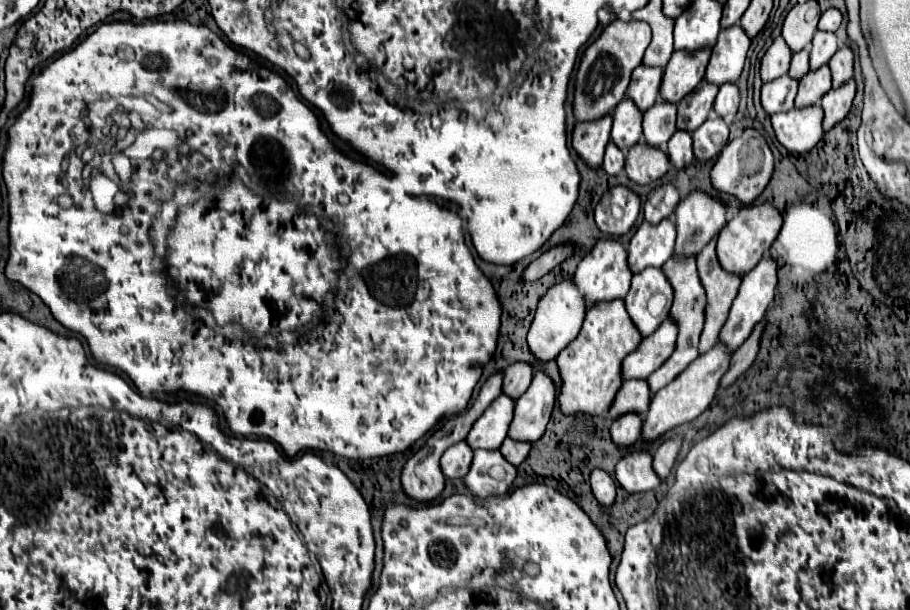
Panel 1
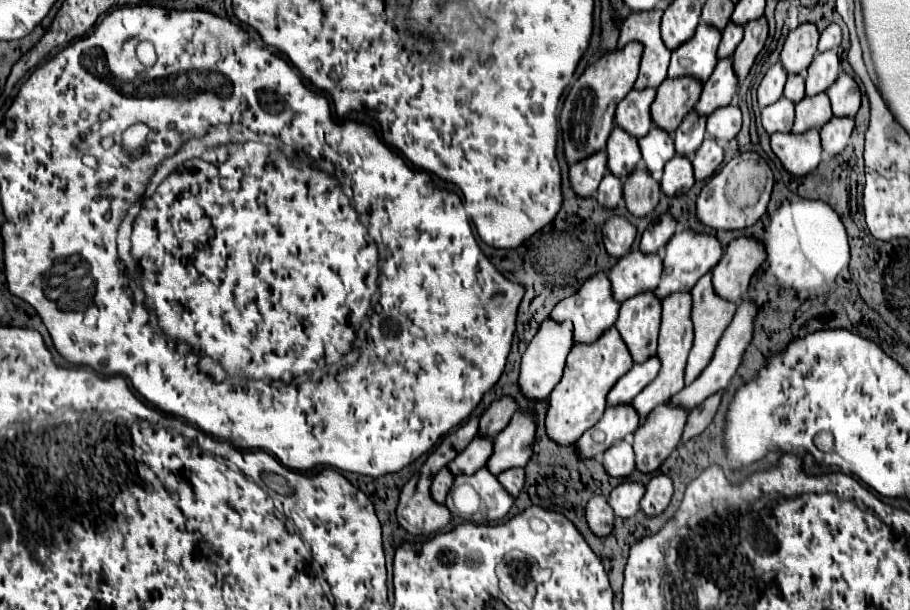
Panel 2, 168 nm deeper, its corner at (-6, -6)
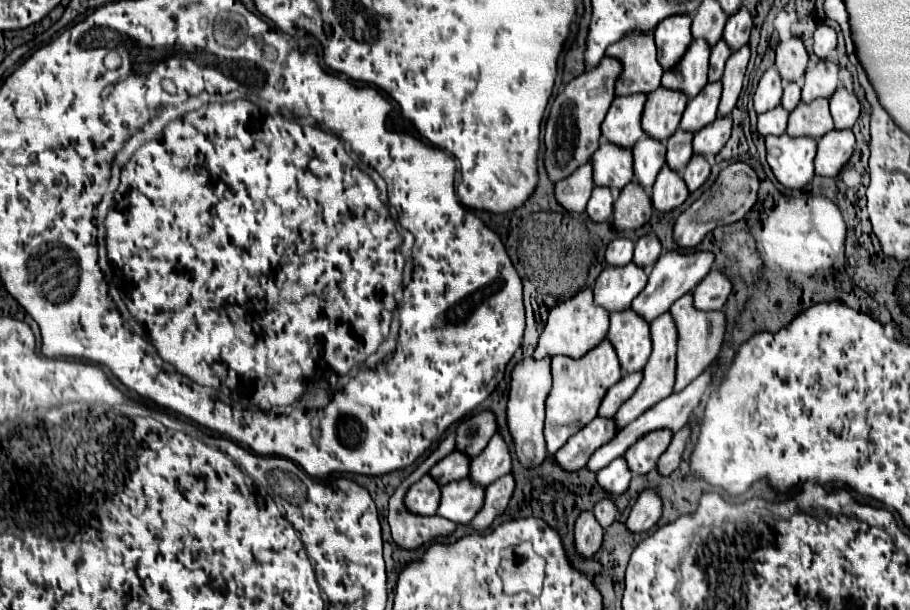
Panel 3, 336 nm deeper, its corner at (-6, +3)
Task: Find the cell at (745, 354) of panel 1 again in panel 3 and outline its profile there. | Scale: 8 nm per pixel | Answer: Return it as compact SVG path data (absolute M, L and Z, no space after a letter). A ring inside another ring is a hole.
M684 424L684 426L674 434L674 438L672 438L672 442L670 442L670 446L668 446L668 450L664 452L664 456L662 456L660 462L658 462L660 474L672 474L672 472L678 468L680 458L682 458L682 452L684 452L688 440L690 440L690 434L692 434L690 424Z

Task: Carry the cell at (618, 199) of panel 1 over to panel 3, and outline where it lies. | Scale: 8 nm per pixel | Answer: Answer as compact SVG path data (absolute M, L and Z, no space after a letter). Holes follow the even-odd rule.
M616 238L608 244L606 262L612 266L624 266L632 260L632 250L634 250L634 242L630 238Z

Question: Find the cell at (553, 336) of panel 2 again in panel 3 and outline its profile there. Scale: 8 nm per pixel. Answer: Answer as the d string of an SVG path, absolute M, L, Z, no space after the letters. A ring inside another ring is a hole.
M528 356L520 360L512 370L510 398L508 398L508 426L516 444L516 454L524 466L538 466L546 456L542 426L544 426L544 400L552 388L550 362L552 362L550 356L544 356L540 360Z

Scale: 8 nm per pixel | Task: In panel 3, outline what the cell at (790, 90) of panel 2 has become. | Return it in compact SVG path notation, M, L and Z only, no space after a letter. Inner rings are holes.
M786 82L784 94L782 94L782 106L790 112L796 108L798 102L800 102L800 84L798 82Z

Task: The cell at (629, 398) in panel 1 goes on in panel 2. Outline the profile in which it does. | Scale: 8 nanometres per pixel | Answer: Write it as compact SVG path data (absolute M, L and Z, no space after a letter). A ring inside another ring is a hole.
M630 405L608 407L602 419L574 443L576 455L580 459L598 459L610 445L632 435L638 425L640 417Z

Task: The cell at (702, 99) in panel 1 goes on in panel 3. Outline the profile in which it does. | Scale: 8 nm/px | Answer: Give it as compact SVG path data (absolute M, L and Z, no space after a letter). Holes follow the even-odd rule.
M678 128L674 132L674 136L670 136L670 140L666 140L666 146L668 146L666 162L670 164L670 168L680 172L688 164L688 160L692 156L692 136L694 134Z

